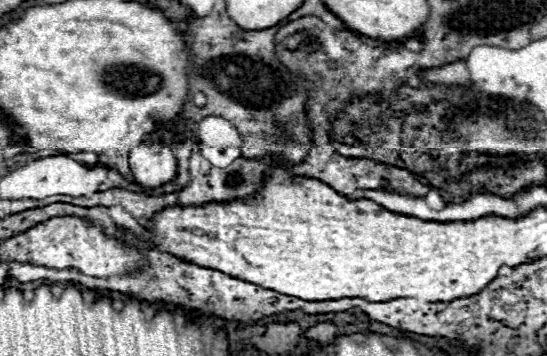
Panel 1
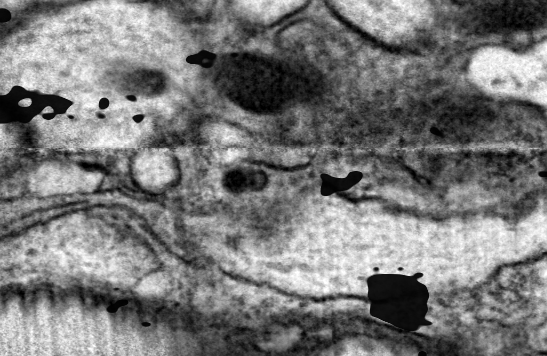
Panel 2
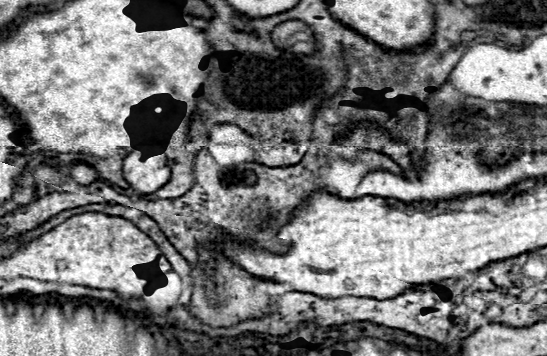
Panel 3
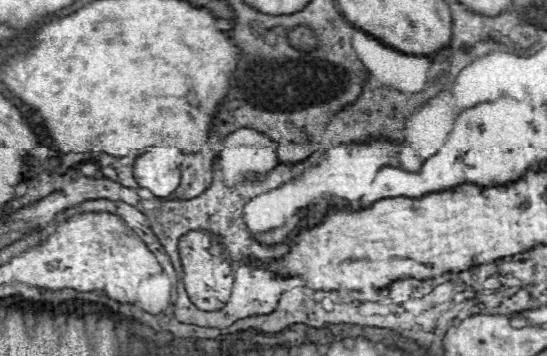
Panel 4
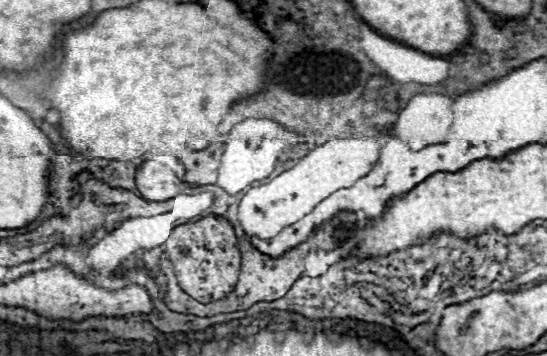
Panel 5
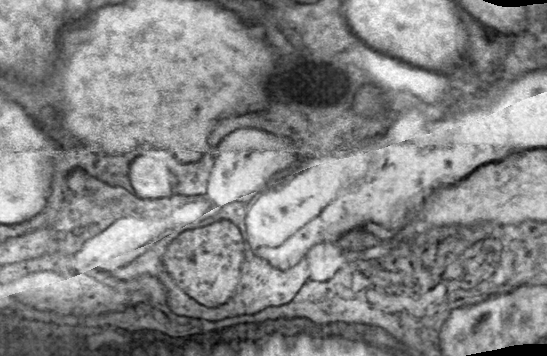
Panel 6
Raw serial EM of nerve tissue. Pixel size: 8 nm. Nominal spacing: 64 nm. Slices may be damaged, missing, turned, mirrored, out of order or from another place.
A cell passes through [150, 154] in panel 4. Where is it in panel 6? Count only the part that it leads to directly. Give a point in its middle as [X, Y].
[150, 177]

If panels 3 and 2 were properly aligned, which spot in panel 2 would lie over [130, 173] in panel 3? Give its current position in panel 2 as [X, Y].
[140, 175]

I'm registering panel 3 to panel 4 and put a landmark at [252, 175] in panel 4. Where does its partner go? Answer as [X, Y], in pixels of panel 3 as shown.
[242, 173]

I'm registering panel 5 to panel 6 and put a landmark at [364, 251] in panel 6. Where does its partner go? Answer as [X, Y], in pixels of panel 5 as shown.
[357, 246]

